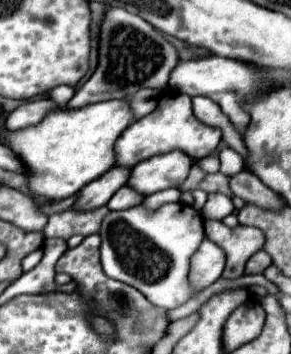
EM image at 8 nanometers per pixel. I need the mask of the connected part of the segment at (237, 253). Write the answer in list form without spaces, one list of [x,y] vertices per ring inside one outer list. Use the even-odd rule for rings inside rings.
[[[206,221],[204,223],[206,237],[214,241],[226,253],[226,269],[222,273],[224,279],[236,279],[244,275],[246,261],[262,249],[264,233],[256,227],[236,227],[230,229],[222,221]]]

